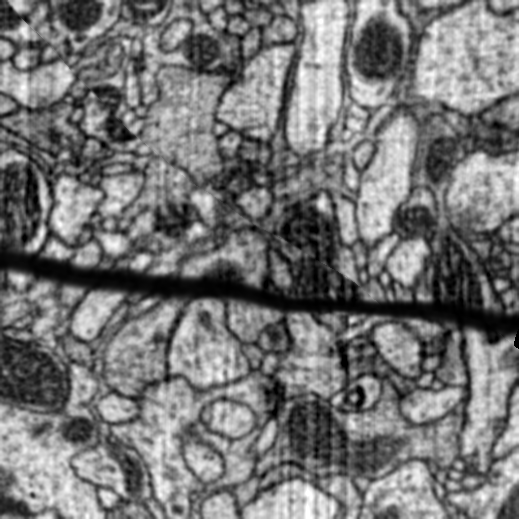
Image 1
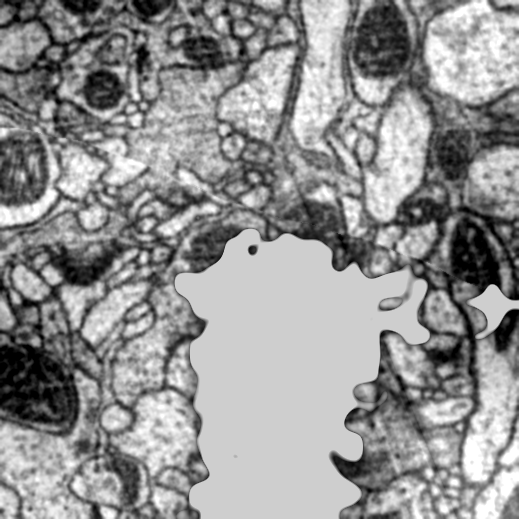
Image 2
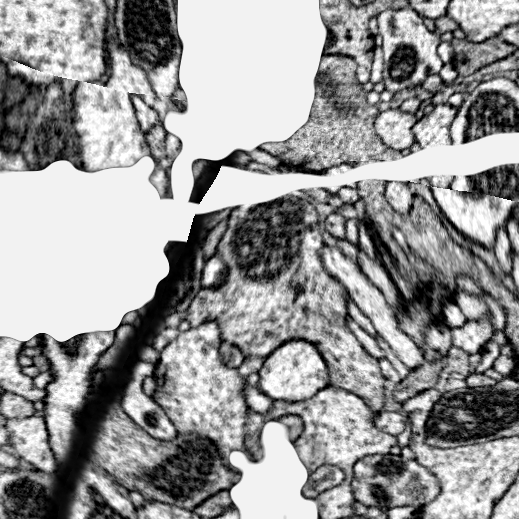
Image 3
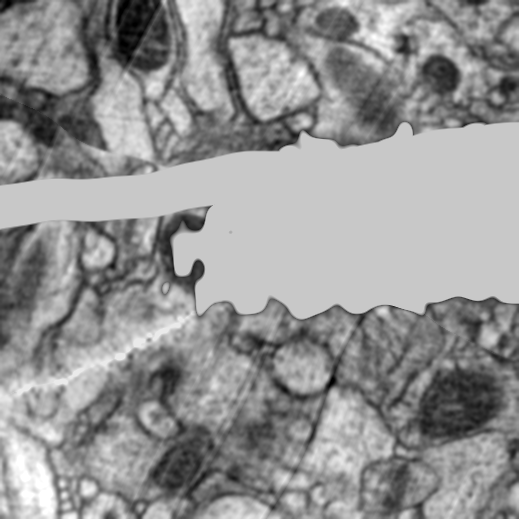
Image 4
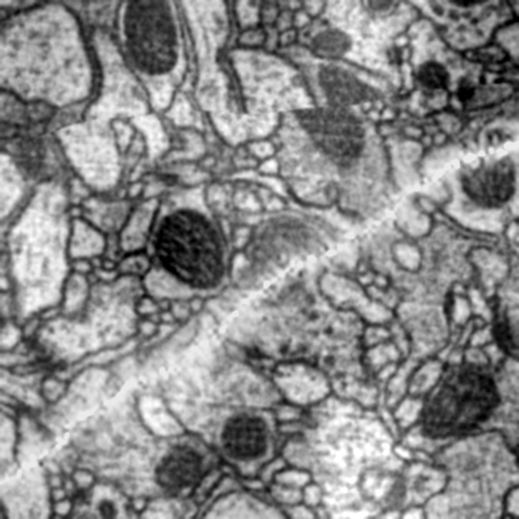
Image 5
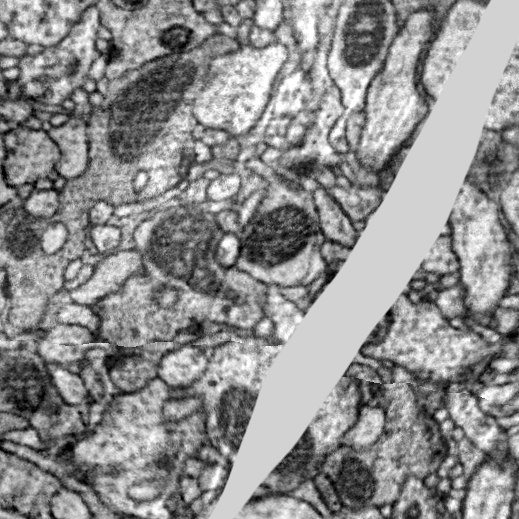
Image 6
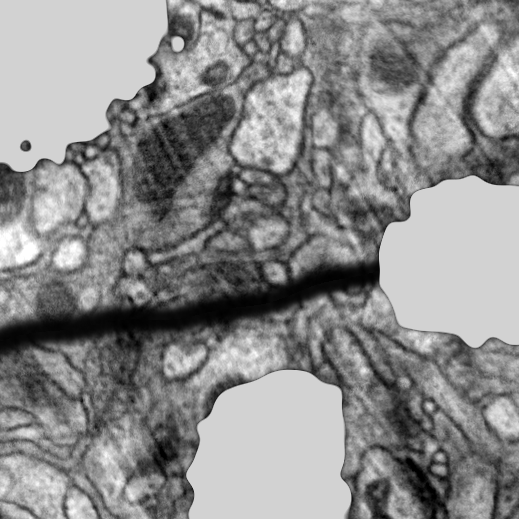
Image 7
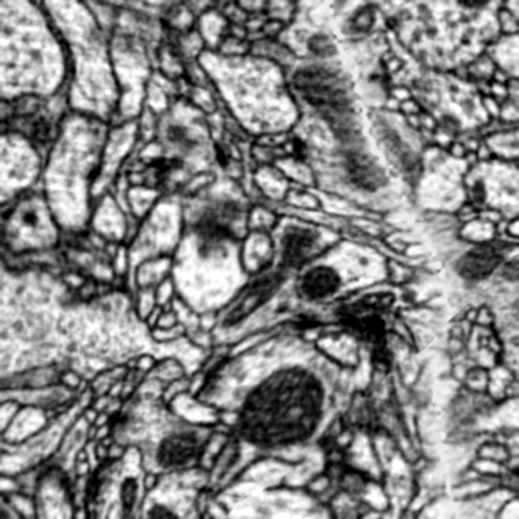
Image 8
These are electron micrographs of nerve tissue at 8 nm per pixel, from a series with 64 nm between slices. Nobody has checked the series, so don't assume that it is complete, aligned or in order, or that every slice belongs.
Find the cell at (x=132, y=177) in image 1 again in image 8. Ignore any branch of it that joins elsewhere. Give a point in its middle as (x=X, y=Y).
(x=442, y=191)

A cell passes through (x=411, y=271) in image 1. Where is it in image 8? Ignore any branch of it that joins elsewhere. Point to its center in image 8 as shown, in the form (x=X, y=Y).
(x=108, y=221)

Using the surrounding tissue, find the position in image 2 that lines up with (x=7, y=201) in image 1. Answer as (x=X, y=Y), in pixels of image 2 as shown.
(x=15, y=166)

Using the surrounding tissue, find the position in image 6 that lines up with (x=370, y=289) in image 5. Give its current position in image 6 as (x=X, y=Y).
(x=85, y=267)

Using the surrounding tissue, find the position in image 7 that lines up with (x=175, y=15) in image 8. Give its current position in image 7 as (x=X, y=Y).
(x=328, y=30)

